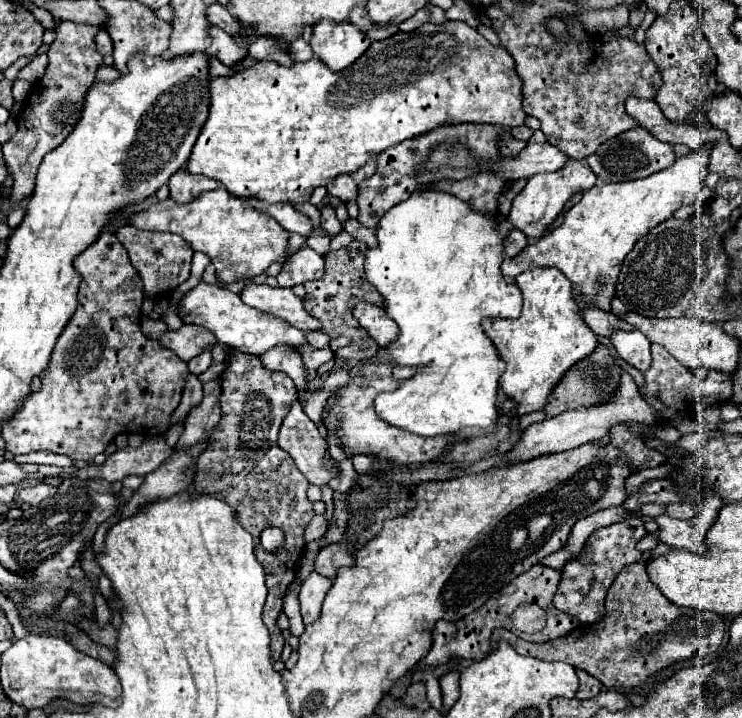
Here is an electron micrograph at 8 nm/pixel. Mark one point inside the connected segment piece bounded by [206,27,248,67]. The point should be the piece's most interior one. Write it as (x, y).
(223, 47)

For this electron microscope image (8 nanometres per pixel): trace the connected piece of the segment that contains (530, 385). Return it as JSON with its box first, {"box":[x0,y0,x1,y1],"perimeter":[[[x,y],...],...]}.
{"box":[484,267,598,415],"perimeter":[[[538,267],[516,277],[516,287],[522,291],[524,307],[518,319],[484,319],[484,333],[498,347],[506,361],[506,371],[500,377],[500,387],[517,403],[516,415],[540,411],[546,407],[556,383],[564,373],[588,357],[598,339],[580,315],[580,305],[574,297],[574,285],[554,267]]]}

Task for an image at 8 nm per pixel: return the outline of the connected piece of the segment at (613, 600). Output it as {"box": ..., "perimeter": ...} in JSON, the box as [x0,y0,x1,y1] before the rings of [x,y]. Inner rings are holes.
{"box":[492,565,726,687],"perimeter":[[[628,565],[616,577],[612,587],[608,589],[605,608],[606,617],[600,619],[598,623],[580,625],[578,629],[574,629],[566,637],[546,641],[546,643],[528,643],[528,641],[518,639],[516,635],[508,635],[506,629],[496,629],[492,633],[492,647],[500,639],[506,639],[508,643],[514,645],[514,649],[520,655],[532,655],[532,657],[542,659],[542,661],[568,663],[576,669],[588,671],[590,675],[594,675],[606,687],[638,687],[638,685],[646,683],[652,675],[656,675],[658,671],[662,671],[662,669],[666,669],[666,667],[670,667],[678,661],[716,653],[720,649],[722,641],[724,641],[724,635],[726,635],[726,617],[724,615],[712,613],[712,611],[696,611],[692,607],[680,607],[680,605],[668,601],[662,595],[662,591],[656,589],[656,585],[650,583],[650,579],[646,575],[646,567],[642,567],[642,565]]]}

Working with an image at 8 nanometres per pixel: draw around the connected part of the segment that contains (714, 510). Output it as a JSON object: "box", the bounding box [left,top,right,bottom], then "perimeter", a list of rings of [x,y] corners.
{"box":[654,495,724,553],"perimeter":[[[708,495],[708,499],[700,499],[692,503],[698,505],[698,515],[690,521],[680,521],[680,519],[670,519],[670,517],[656,517],[654,521],[660,527],[658,537],[662,543],[674,549],[688,549],[694,553],[704,553],[708,551],[706,533],[712,527],[724,503],[720,503],[720,499],[716,499],[714,495]]]}

